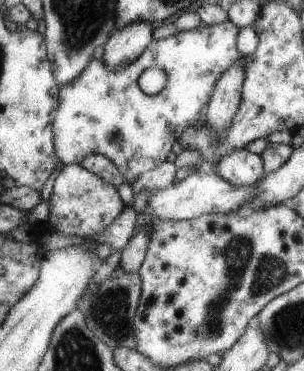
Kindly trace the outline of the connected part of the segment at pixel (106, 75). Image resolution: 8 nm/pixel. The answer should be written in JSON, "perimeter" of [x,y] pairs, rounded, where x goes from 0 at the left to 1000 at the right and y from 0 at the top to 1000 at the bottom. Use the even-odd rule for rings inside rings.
{"perimeter":[[[750,51],[711,67],[668,62],[632,84],[589,84],[559,100],[500,108],[461,159],[395,191],[355,181],[339,159],[306,159],[273,202],[197,240],[197,288],[178,323],[181,399],[197,434],[211,445],[266,442],[299,415],[336,415],[378,437],[421,493],[536,442],[553,429],[572,385],[595,369],[592,353],[612,353],[618,342],[645,337],[658,299],[694,270],[724,208],[776,164],[803,164],[809,183],[816,154],[803,154],[783,132],[789,81],[773,59]],[[493,181],[526,181],[553,197],[546,235],[513,256],[487,256],[461,235],[461,205]]]}

